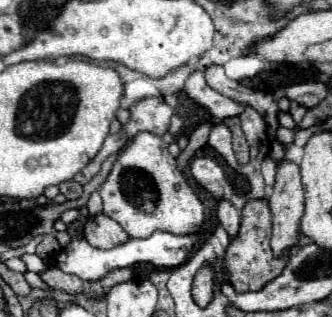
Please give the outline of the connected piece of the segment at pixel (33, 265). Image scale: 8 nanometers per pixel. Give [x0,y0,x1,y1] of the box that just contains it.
[22,255,46,273]

